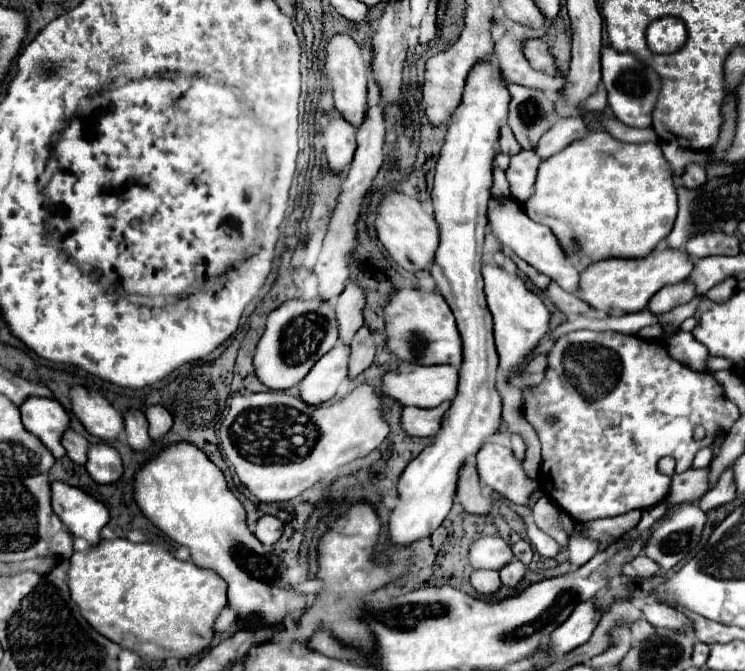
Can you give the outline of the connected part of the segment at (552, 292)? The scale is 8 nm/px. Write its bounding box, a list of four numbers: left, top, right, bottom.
[547,281,589,315]

